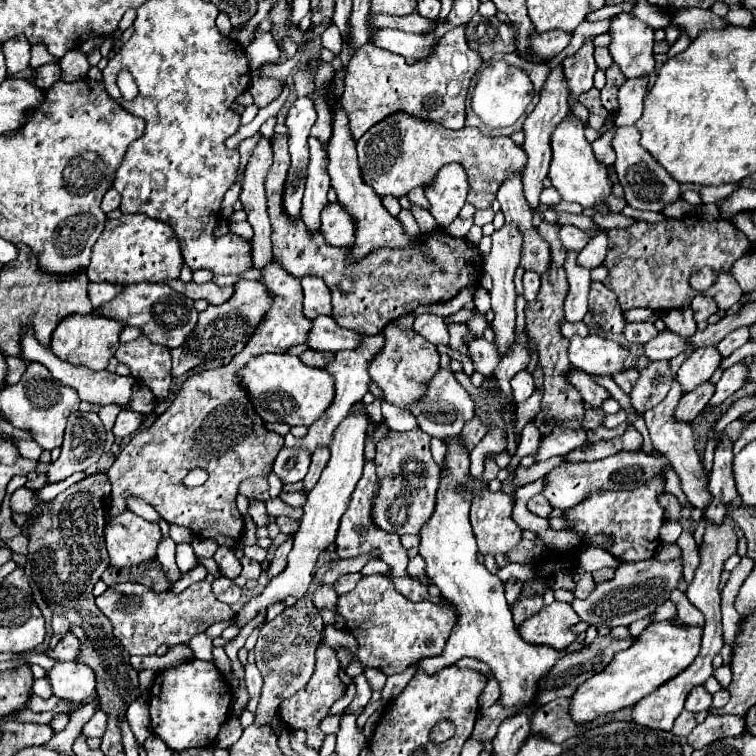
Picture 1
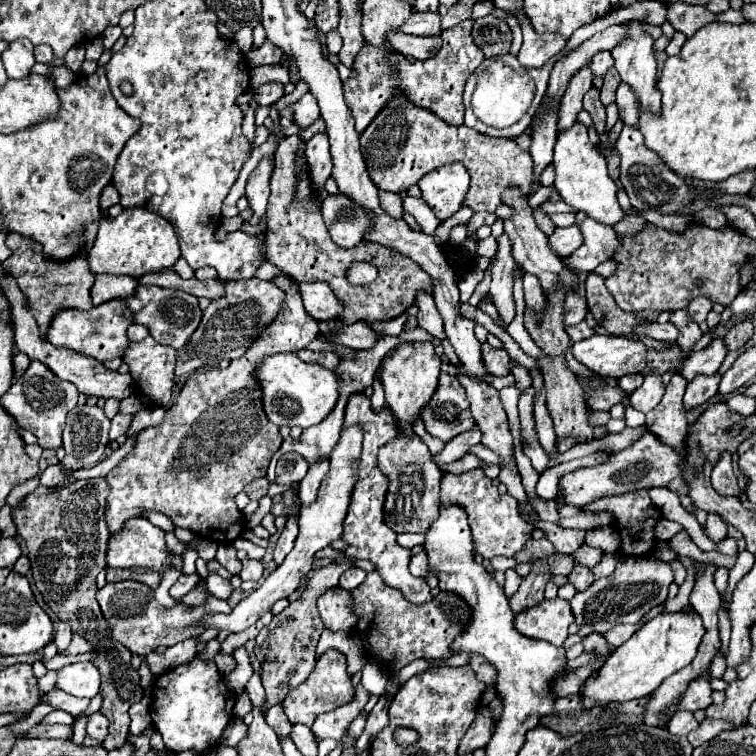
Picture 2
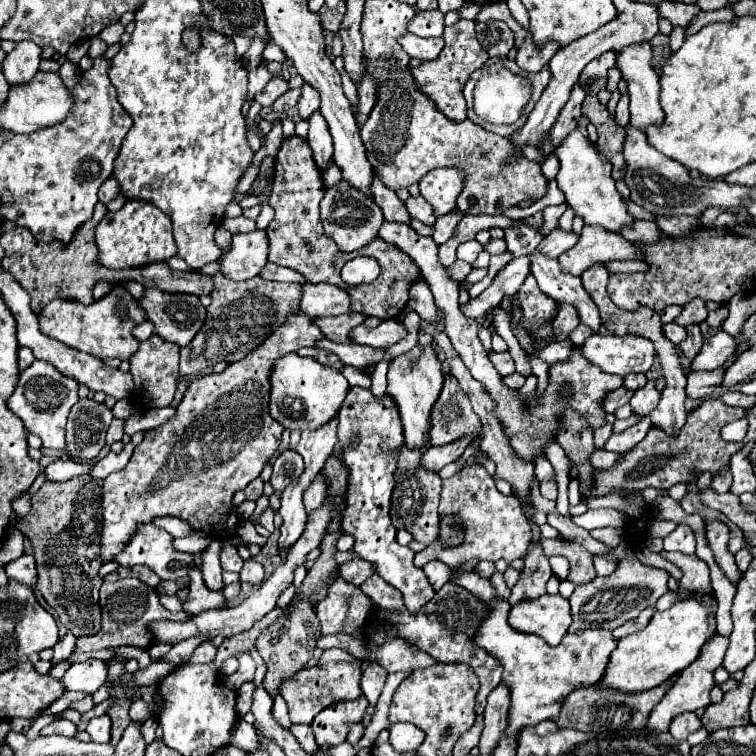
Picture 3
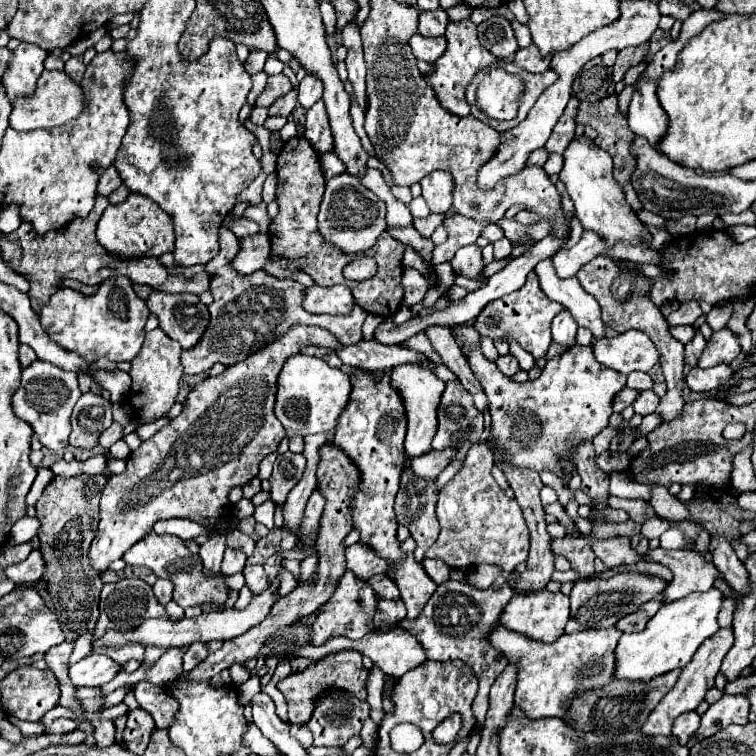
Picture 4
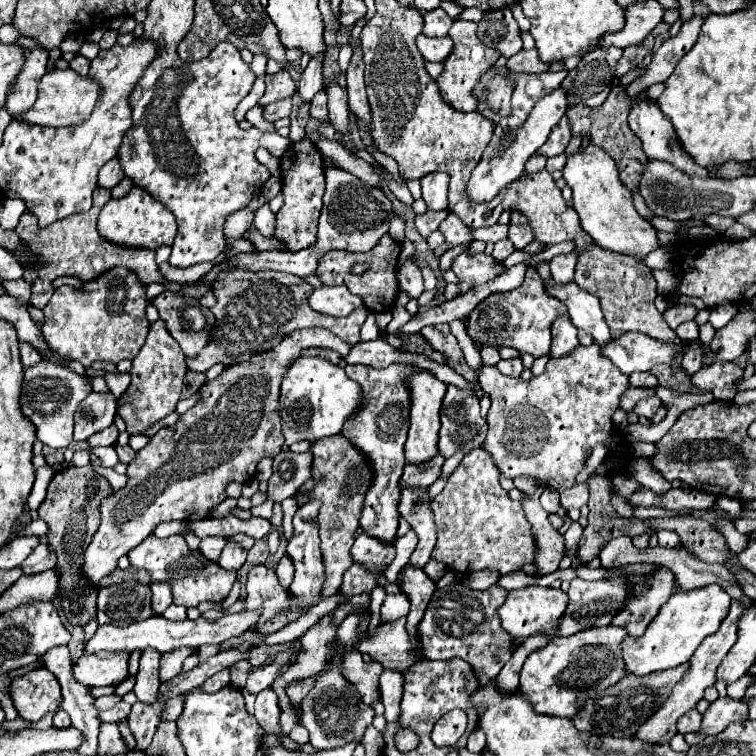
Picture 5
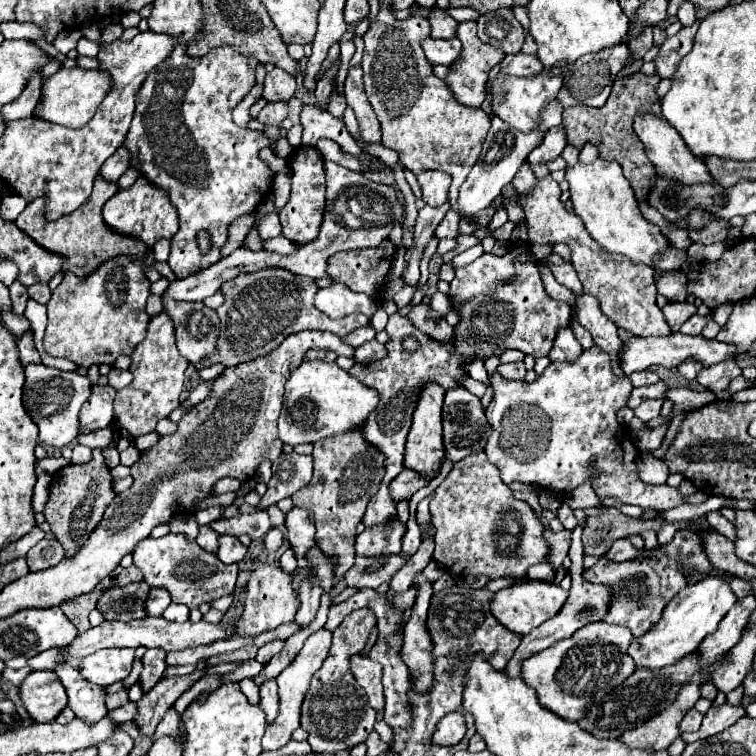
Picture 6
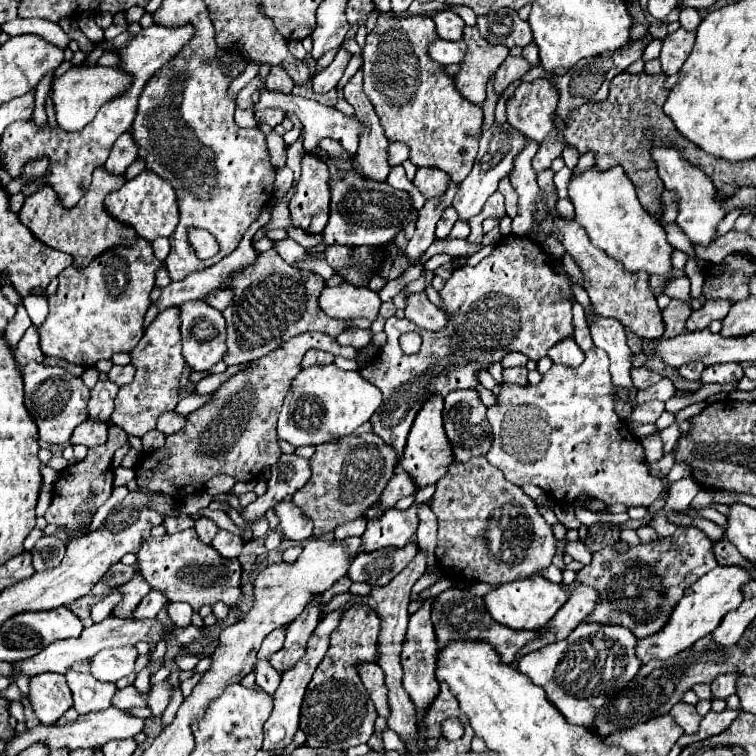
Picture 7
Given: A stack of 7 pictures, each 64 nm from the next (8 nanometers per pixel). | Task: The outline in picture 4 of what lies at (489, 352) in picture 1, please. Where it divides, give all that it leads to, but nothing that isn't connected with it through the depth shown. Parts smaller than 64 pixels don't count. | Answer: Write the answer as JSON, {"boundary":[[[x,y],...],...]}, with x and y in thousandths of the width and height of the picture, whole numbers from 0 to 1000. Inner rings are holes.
{"boundary":[[[675,468],[659,471],[659,474],[656,474],[656,481],[659,481],[659,489],[661,489],[667,497],[680,497],[680,495],[688,489],[685,476],[683,476],[680,471],[675,471]]]}

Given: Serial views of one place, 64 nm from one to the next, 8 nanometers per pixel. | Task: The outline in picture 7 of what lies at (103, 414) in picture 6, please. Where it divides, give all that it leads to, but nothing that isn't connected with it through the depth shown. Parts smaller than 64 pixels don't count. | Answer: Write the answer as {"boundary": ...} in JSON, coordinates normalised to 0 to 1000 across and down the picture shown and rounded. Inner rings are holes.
{"boundary":[[[130,505],[122,516],[119,516],[119,529],[116,529],[116,553],[119,556],[132,556],[132,558],[143,558],[146,548],[151,542],[151,526],[156,521],[153,508],[148,505]]]}

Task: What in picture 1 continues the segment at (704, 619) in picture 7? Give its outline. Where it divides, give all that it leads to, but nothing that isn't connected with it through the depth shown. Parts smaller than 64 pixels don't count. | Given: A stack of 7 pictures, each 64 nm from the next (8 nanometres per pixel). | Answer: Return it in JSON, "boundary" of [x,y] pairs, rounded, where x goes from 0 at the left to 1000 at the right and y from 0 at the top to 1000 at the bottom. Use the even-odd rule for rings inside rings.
{"boundary":[[[884,820],[860,825],[844,847],[820,865],[812,868],[812,873],[802,881],[802,886],[786,892],[780,899],[770,902],[762,915],[754,923],[754,950],[759,958],[780,958],[794,947],[810,944],[815,939],[831,937],[841,931],[854,918],[865,915],[870,907],[884,902],[886,897],[897,894],[902,886],[907,886],[923,868],[929,849],[929,831],[921,828],[905,828],[894,831]]]}

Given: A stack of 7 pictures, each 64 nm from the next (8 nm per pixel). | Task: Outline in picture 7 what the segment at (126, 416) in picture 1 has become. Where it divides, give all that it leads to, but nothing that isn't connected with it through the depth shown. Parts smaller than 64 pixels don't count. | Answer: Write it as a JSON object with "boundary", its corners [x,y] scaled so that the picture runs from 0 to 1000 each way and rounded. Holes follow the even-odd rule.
{"boundary":[[[114,556],[101,566],[101,571],[93,579],[93,587],[111,587],[116,593],[124,593],[138,587],[140,577],[143,577],[143,561]]]}

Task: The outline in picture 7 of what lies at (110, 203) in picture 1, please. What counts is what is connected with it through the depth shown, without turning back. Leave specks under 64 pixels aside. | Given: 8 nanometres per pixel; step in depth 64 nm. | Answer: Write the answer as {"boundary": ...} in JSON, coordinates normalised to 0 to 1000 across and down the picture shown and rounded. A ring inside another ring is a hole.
{"boundary":[[[172,175],[161,177],[153,185],[153,190],[151,190],[138,222],[146,225],[148,230],[164,230],[164,225],[180,212],[180,206],[183,206],[183,198],[180,198],[180,190],[175,190]]]}

